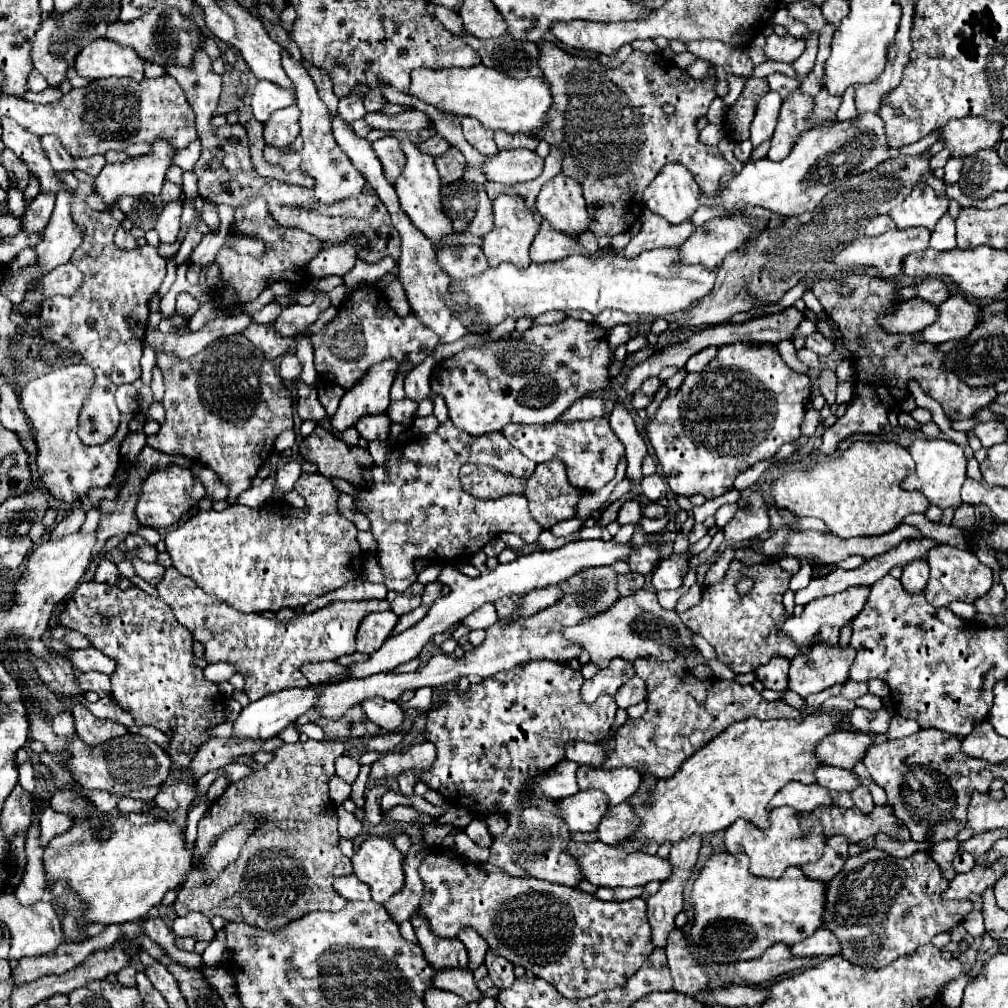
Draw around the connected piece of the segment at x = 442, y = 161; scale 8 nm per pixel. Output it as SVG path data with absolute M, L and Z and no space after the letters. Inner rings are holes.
M453 146L443 156L435 158L435 166L437 166L439 176L441 176L441 180L445 184L459 180L465 174L465 170L467 170L465 156L457 148L453 148Z

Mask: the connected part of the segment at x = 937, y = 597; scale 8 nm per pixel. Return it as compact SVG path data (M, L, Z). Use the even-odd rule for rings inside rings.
M939 544L931 548L931 552L927 554L927 562L931 568L931 576L925 588L925 598L931 606L949 606L953 600L975 602L993 586L991 568L983 566L971 550L959 550L955 546Z

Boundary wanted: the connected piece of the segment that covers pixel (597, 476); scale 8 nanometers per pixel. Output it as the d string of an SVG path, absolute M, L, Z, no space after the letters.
M591 418L577 422L553 422L547 426L535 424L511 424L503 428L503 436L523 454L553 454L555 460L563 462L567 468L569 482L585 492L593 492L603 488L613 480L617 462L625 454L623 444L613 434L607 418Z

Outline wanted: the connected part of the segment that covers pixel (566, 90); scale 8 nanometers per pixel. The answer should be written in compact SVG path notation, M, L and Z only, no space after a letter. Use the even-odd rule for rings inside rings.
M551 42L541 44L539 66L545 80L551 84L553 106L547 112L545 124L535 132L535 138L557 146L563 152L563 174L571 176L581 188L591 214L589 232L595 236L613 238L621 232L631 230L643 212L643 190L659 174L667 162L679 162L691 170L703 194L715 194L719 180L725 174L733 174L733 166L721 156L717 146L705 146L699 142L697 118L705 116L715 94L715 68L709 68L703 80L695 80L687 70L681 70L673 60L661 52L643 54L633 50L631 56L619 68L603 68L595 58L569 56ZM663 104L675 108L673 114L663 112Z

